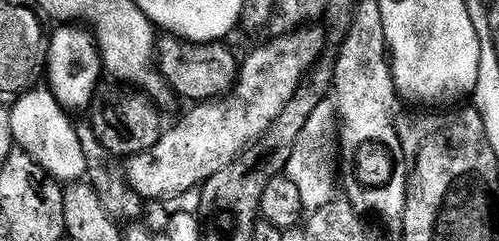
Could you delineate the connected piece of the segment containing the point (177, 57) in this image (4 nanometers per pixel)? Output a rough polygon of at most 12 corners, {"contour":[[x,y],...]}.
{"contour":[[164,36],[159,72],[180,98],[218,102],[240,62],[223,43]]}

